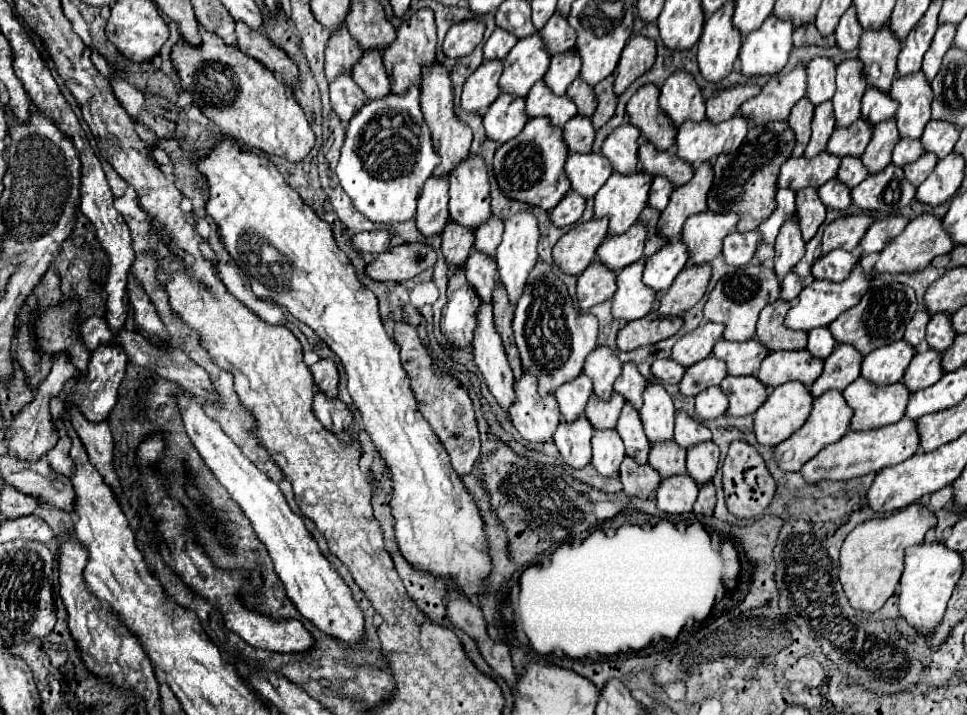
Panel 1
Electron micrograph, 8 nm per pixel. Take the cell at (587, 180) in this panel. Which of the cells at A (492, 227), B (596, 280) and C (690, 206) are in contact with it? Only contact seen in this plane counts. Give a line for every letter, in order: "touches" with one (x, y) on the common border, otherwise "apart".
A: apart
B: apart
C: apart

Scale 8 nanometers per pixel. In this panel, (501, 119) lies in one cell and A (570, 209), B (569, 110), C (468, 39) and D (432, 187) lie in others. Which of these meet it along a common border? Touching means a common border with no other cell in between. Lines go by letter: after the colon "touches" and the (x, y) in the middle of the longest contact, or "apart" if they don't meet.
A: apart
B: touches (525, 108)
C: apart
D: apart

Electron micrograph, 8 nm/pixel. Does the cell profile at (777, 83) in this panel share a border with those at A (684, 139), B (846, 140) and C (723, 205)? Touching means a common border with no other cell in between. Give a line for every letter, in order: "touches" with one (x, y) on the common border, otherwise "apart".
A: touches (746, 117)
B: apart
C: touches (768, 122)

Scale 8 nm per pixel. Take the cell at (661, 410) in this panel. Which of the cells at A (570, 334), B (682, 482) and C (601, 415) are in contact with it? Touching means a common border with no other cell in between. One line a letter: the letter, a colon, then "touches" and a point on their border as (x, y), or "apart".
A: apart
B: apart
C: apart

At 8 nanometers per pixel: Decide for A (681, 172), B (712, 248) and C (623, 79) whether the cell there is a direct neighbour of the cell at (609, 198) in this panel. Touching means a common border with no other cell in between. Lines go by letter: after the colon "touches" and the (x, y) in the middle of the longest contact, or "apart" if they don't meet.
A: touches (646, 172)
B: apart
C: apart

